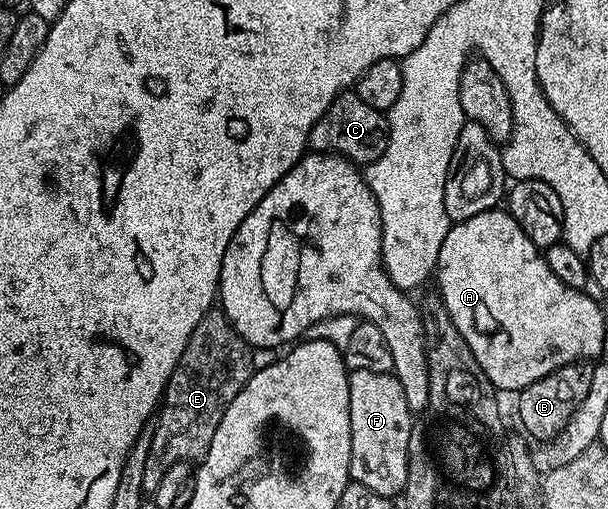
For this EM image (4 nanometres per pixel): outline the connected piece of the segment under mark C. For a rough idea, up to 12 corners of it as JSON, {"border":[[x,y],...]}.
{"border":[[354,92],[337,94],[308,137],[349,162],[386,152],[388,120]]}

